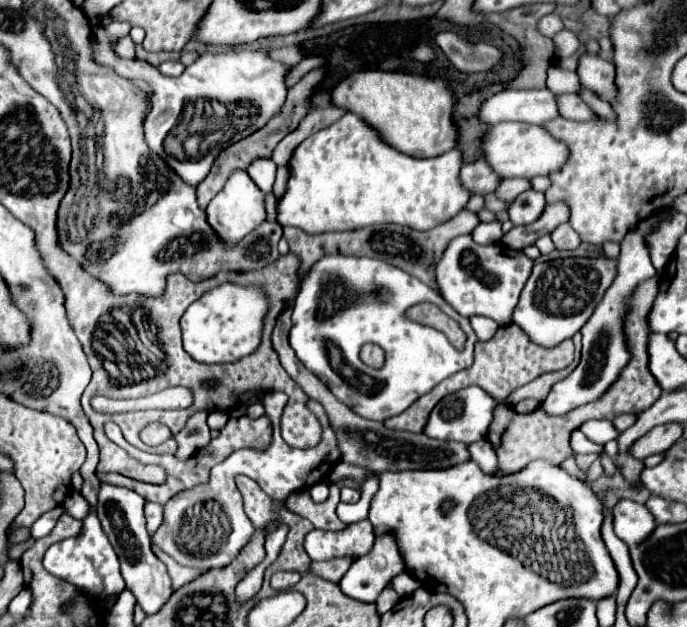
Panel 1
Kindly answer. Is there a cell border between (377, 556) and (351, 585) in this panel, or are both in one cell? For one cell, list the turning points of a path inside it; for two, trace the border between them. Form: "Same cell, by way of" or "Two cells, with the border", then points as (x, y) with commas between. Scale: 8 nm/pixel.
Same cell, by way of (367, 571)

